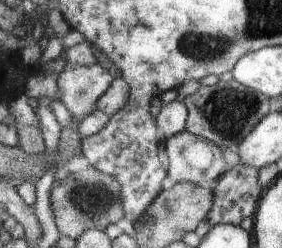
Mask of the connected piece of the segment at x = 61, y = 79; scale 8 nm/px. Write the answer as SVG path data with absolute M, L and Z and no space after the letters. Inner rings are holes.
M68 62L58 77L59 89L56 100L61 101L70 110L72 116L78 118L79 122L84 122L88 116L96 112L101 98L111 89L115 80L112 72L106 70L100 63L86 66Z

